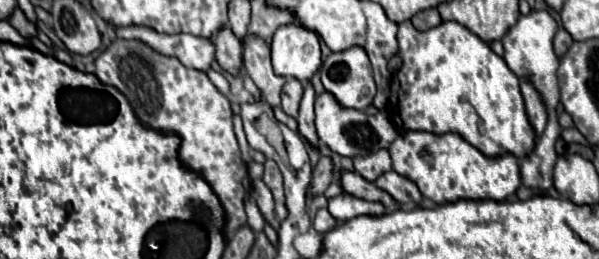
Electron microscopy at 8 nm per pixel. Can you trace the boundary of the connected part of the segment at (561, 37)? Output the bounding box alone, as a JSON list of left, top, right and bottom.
[553,28,573,58]

